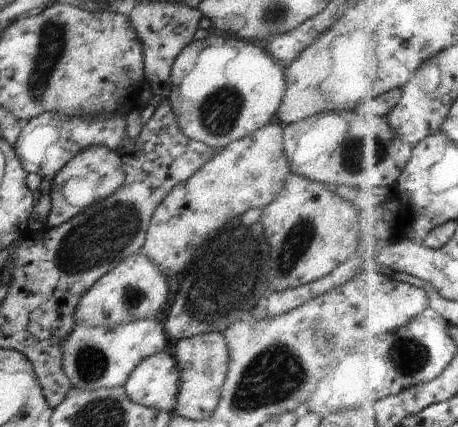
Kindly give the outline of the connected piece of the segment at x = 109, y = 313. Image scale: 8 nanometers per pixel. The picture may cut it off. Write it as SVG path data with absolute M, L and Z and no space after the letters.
M138 253L118 263L81 296L74 311L74 320L78 325L90 327L114 327L143 321L150 312L160 311L160 306L168 300L171 282L153 262Z

